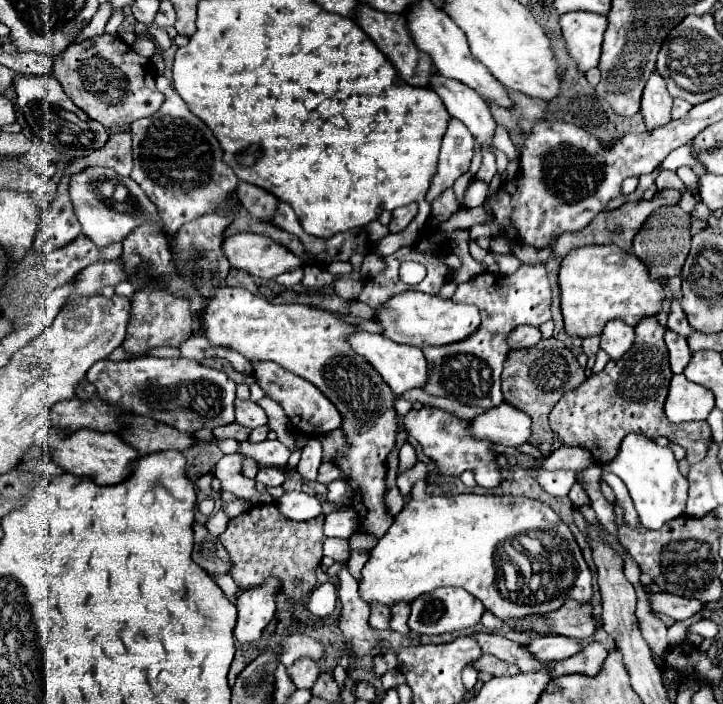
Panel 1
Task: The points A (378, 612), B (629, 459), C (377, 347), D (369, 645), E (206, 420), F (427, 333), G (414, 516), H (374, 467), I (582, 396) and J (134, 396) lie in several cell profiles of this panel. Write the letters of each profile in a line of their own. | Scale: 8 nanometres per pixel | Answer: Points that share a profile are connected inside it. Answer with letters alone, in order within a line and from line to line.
A
B
C
D
E J
F
G
H
I

